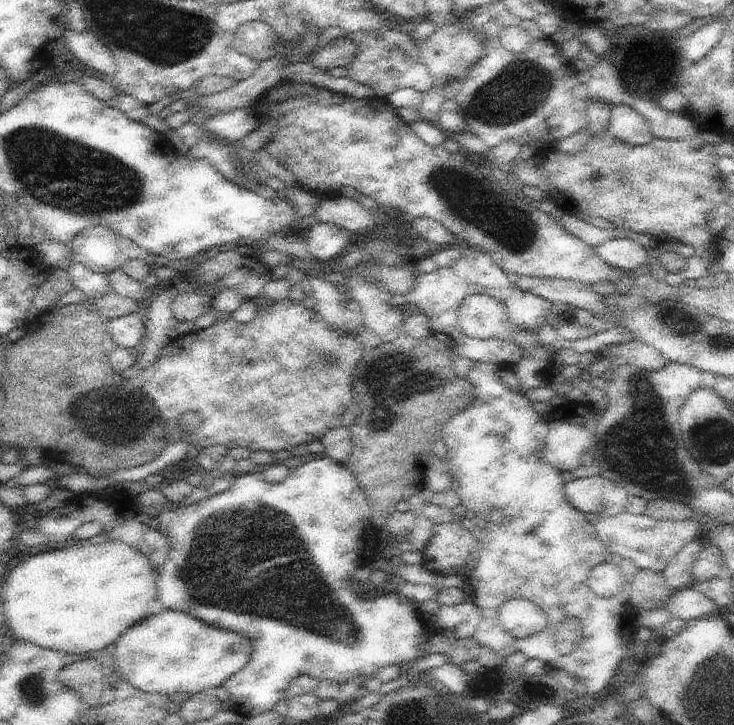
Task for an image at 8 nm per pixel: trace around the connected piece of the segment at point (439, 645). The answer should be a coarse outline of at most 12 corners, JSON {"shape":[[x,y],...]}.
{"shape":[[432,633],[428,652],[469,668],[478,660],[474,637],[455,639]]}

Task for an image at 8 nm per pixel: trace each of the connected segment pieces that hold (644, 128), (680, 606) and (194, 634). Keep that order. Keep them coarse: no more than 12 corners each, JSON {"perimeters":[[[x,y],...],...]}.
{"perimeters":[[[618,104],[610,128],[632,146],[654,140],[651,124],[637,110]],[[694,586],[675,591],[664,608],[688,622],[717,604]],[[174,609],[112,647],[148,694],[218,688],[254,643]]]}

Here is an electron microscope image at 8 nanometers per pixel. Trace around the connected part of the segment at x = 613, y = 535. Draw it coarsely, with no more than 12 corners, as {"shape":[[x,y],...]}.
{"shape":[[627,510],[594,528],[610,554],[663,572],[703,535],[694,518],[662,520]]}

